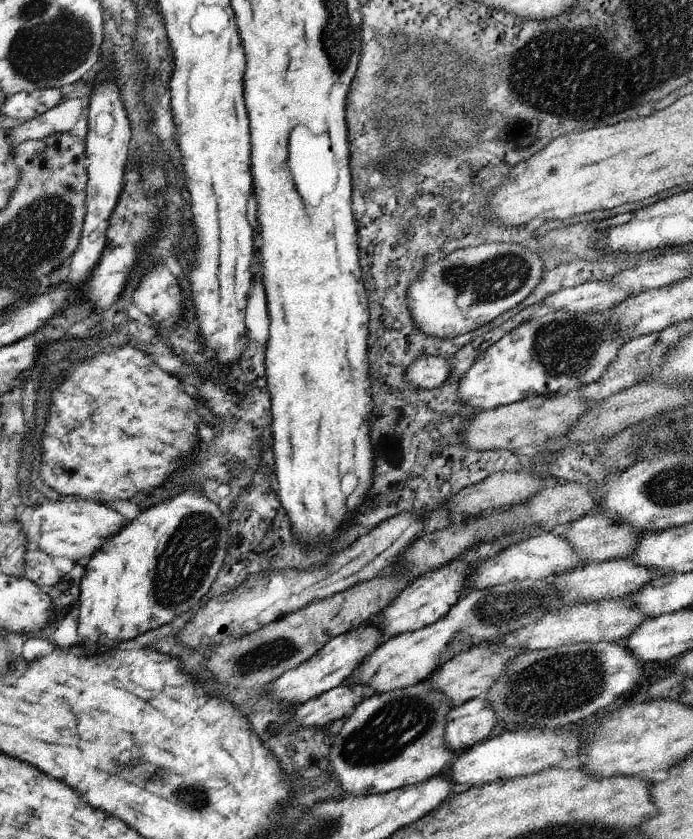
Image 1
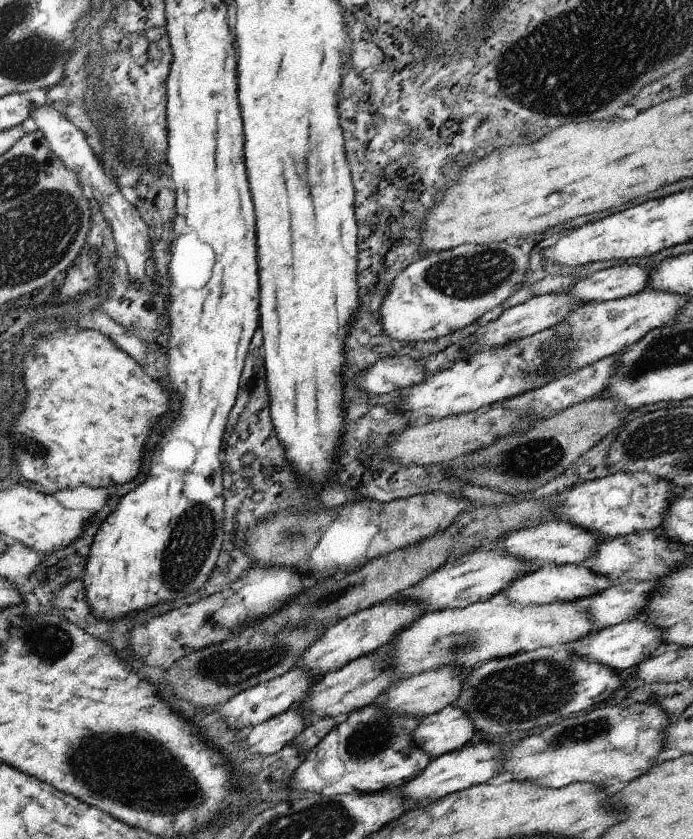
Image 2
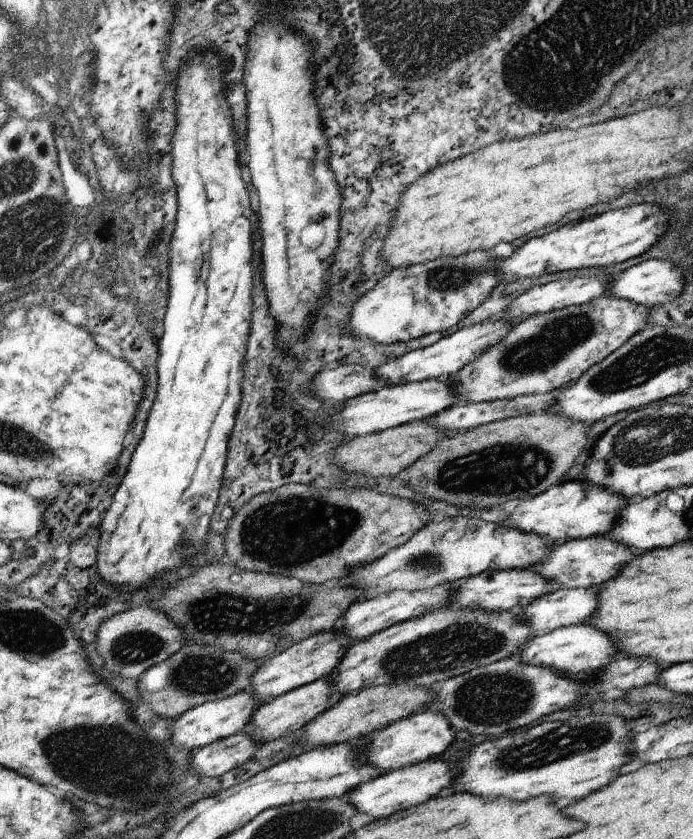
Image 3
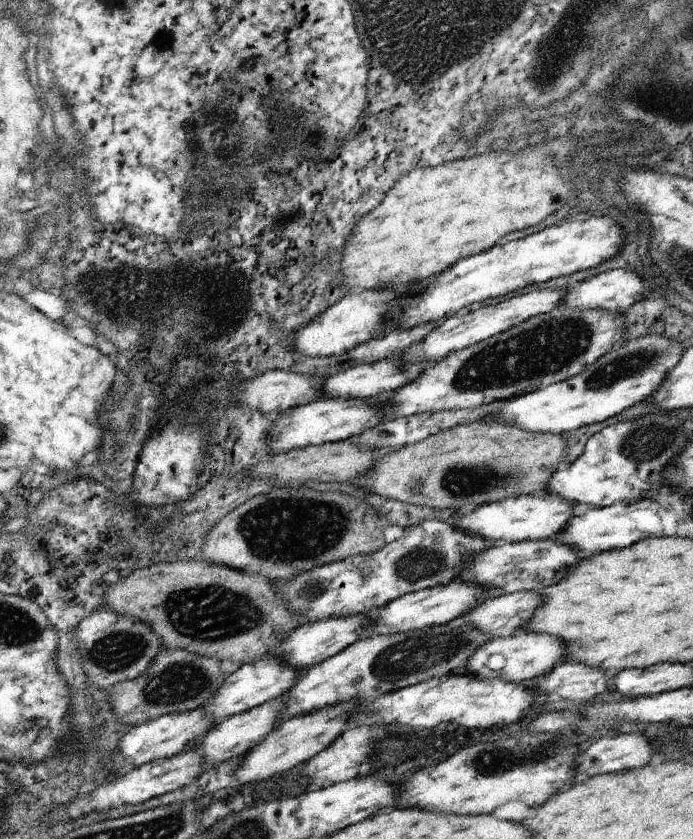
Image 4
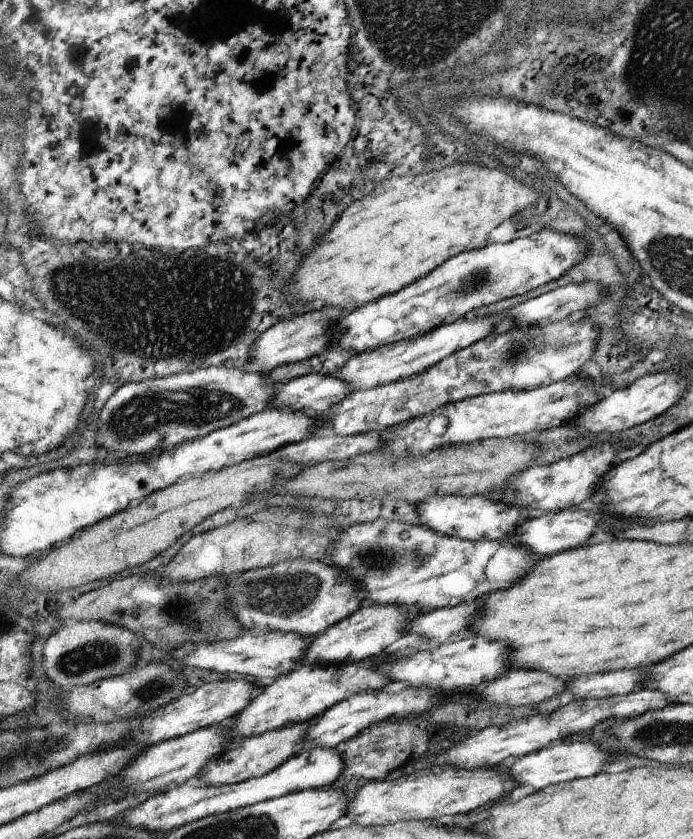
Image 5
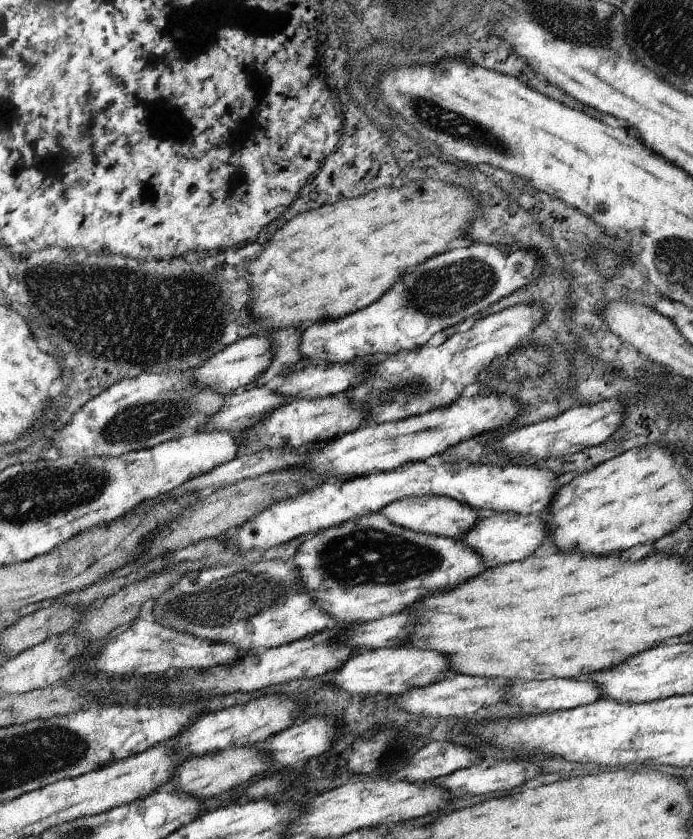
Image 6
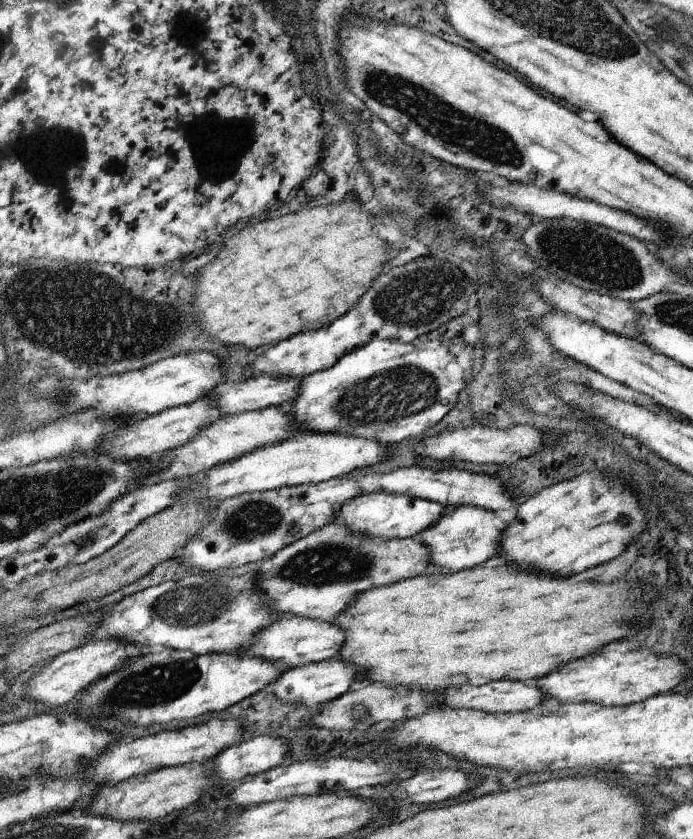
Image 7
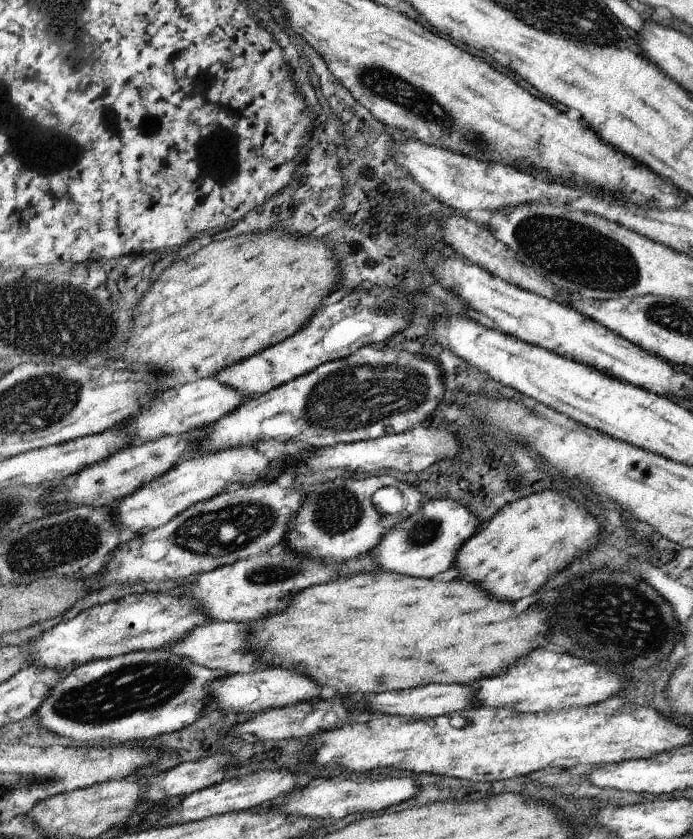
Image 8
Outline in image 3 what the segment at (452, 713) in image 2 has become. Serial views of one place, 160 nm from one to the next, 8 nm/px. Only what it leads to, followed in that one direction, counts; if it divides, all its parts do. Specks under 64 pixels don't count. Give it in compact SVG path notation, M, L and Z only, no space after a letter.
M425 711L411 715L372 732L368 738L370 742L360 753L360 759L372 767L383 769L384 772L414 765L443 754L445 748L453 742L453 730L455 728L443 713Z

